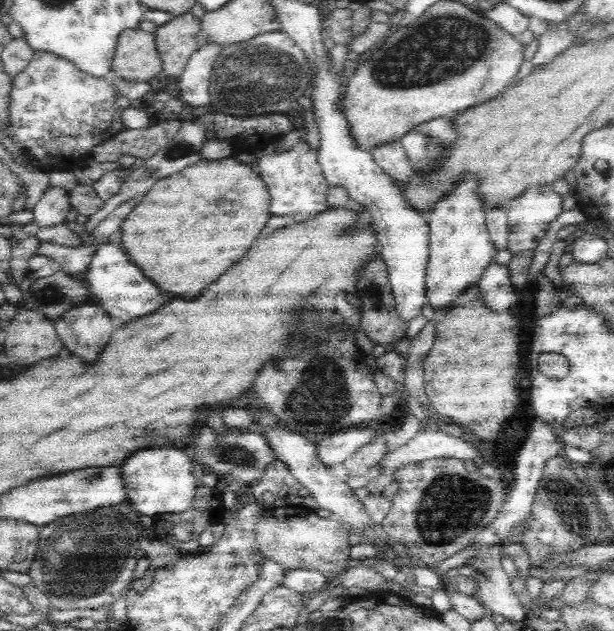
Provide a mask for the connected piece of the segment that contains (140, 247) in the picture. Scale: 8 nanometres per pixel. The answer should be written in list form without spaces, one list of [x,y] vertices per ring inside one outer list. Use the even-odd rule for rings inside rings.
[[[235,156],[192,164],[177,174],[160,179],[144,197],[137,200],[133,211],[121,225],[117,238],[147,277],[151,277],[161,289],[185,297],[201,295],[205,287],[215,283],[233,263],[237,263],[249,245],[261,235],[267,219],[271,217],[271,195],[266,182],[256,167],[242,163]]]

